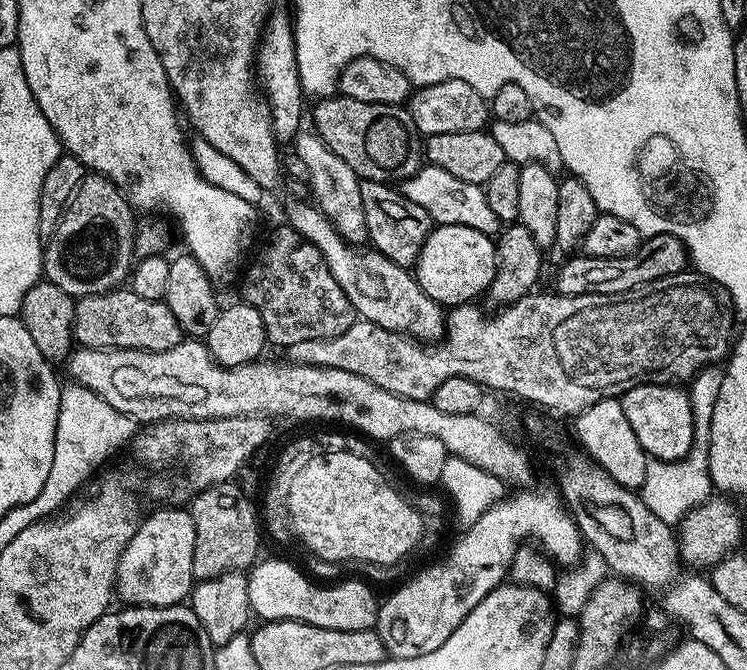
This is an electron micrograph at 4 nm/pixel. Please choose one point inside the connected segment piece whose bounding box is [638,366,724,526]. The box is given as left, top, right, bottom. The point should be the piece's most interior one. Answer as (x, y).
(671, 489)

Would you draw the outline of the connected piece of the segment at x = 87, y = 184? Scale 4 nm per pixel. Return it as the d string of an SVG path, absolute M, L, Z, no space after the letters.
M88 174L85 175L84 181L80 184L79 191L72 197L72 203L68 205L68 208L64 212L64 216L58 222L58 226L53 230L51 236L47 237L46 247L44 248L44 270L43 275L54 286L58 286L62 290L66 290L66 294L70 294L73 298L79 298L81 296L105 296L107 292L115 292L121 287L120 284L129 279L132 266L134 263L134 257L136 256L136 230L138 227L138 219L136 220L137 213L134 211L131 204L128 203L128 199L125 193L121 191L117 185L113 184L107 176L103 174Z

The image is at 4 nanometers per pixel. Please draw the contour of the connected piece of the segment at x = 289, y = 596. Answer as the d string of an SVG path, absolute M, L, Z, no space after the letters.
M263 560L246 576L249 606L256 616L260 615L261 621L297 620L330 630L375 629L378 596L371 592L372 588L363 579L344 578L325 586L323 583L313 582L307 575L304 577L288 560Z

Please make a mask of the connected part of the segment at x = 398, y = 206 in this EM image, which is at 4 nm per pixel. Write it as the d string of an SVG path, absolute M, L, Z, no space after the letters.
M361 180L362 206L366 212L367 243L375 251L380 252L390 262L411 269L420 256L422 246L428 235L432 233L434 222L422 210L422 206L414 206L399 191L394 192L387 183L379 180Z

